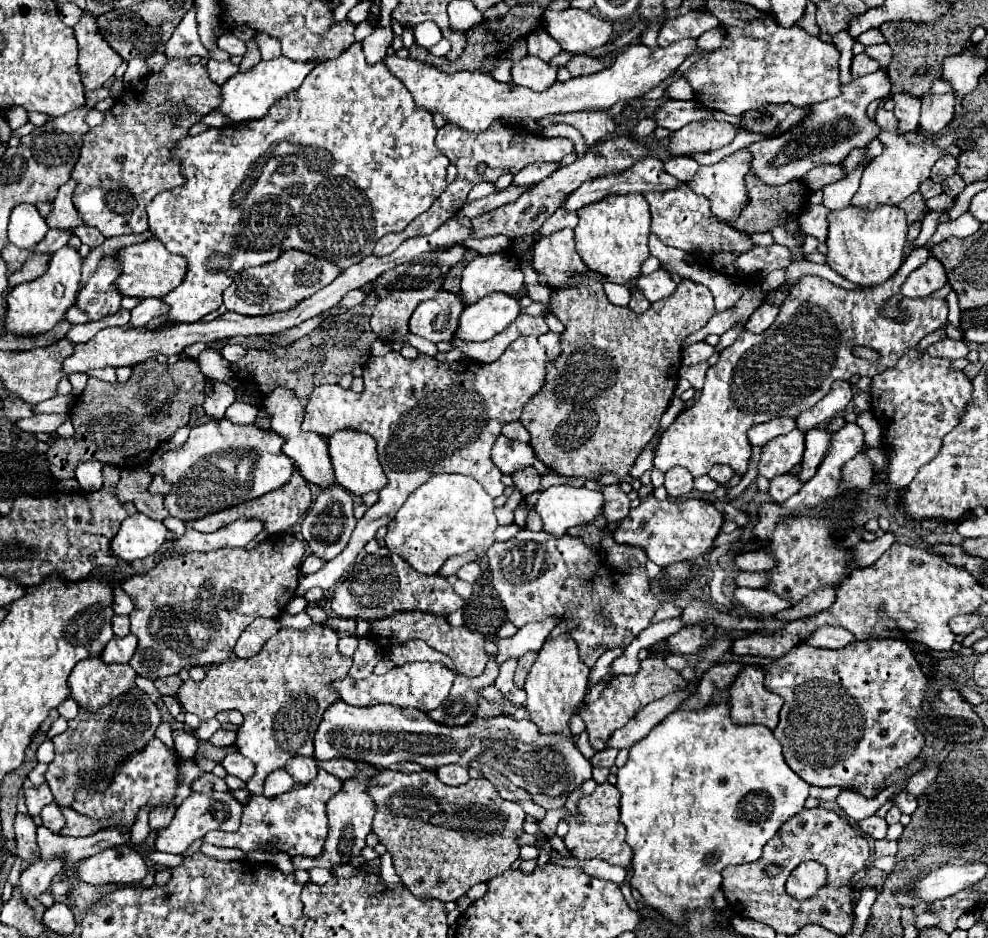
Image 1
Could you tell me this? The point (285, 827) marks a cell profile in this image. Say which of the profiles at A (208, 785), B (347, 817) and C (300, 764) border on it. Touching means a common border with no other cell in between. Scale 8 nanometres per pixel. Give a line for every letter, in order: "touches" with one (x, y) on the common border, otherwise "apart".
A: apart
B: touches (328, 828)
C: touches (310, 780)

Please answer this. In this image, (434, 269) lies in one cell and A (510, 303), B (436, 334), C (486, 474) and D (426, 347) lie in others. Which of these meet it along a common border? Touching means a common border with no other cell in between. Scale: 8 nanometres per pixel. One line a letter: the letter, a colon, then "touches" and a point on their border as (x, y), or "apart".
A: apart
B: touches (416, 308)
C: touches (408, 357)
D: touches (410, 344)

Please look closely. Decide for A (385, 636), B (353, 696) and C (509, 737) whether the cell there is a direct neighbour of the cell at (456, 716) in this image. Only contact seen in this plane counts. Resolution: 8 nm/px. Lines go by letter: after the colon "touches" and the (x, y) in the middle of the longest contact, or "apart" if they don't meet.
A: touches (475, 675)
B: touches (446, 696)
C: touches (448, 724)

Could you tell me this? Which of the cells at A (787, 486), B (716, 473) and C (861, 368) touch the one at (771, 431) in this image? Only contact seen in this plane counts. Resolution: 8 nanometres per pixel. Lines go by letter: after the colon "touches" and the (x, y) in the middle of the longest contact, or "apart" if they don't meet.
A: apart
B: apart
C: touches (764, 422)

